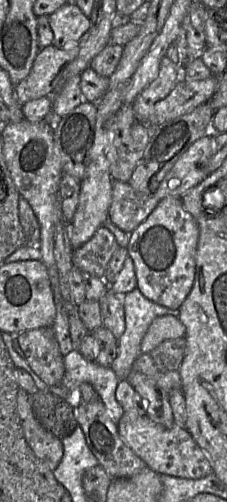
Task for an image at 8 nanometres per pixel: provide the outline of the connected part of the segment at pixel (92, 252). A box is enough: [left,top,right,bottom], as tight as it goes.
[73,226,118,279]

